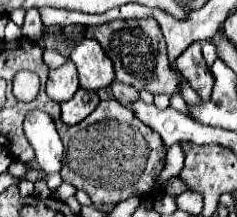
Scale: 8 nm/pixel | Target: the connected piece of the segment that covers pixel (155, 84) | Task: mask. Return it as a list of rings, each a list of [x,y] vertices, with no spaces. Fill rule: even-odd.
[[[151,17],[147,19],[127,19],[127,21],[109,21],[97,27],[85,27],[85,37],[91,37],[99,41],[113,61],[115,67],[115,79],[123,81],[127,85],[133,85],[135,89],[147,89],[153,95],[155,93],[177,93],[179,87],[179,73],[173,71],[167,65],[167,49],[165,41],[159,29],[159,23]],[[95,29],[95,31],[93,31]]]

